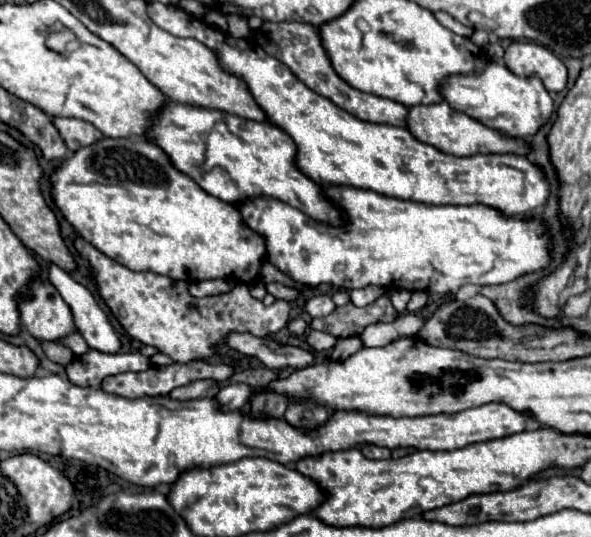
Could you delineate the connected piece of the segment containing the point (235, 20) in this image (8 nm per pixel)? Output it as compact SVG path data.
M227 16L229 20L229 34L235 36L235 38L245 38L249 34L249 26L247 26L247 20L243 16Z

